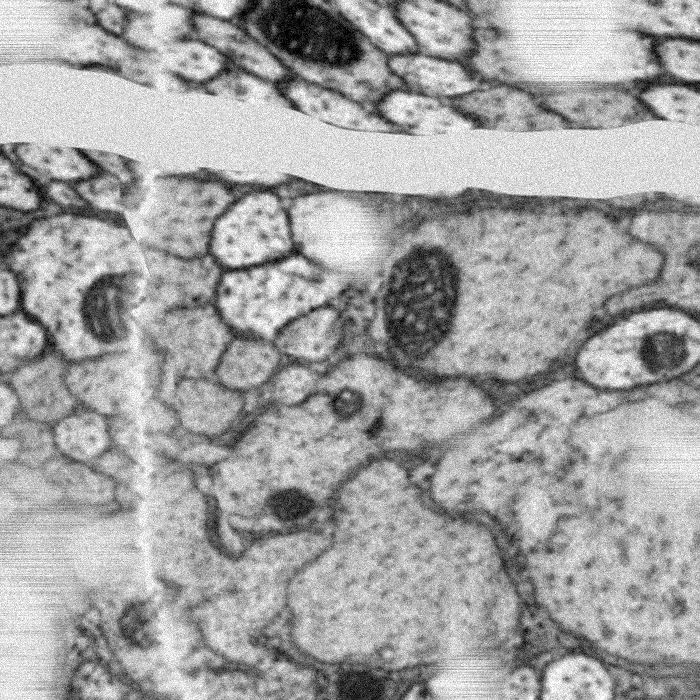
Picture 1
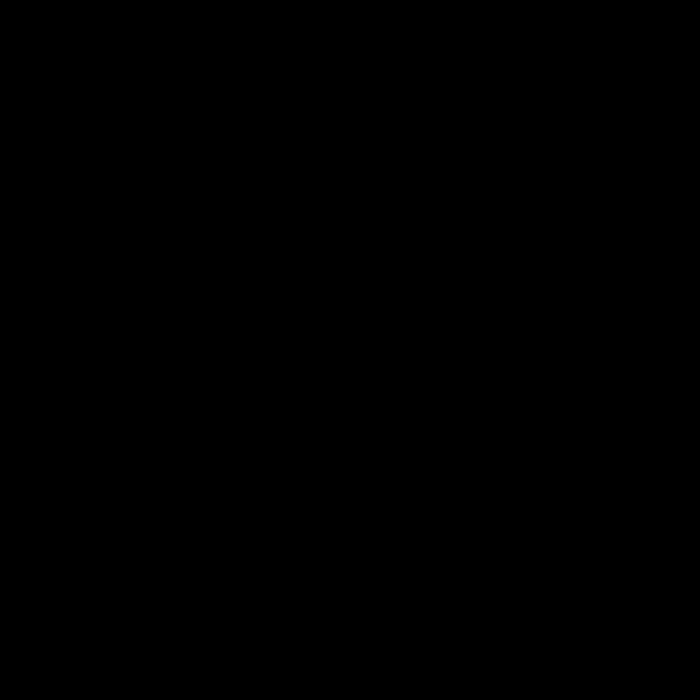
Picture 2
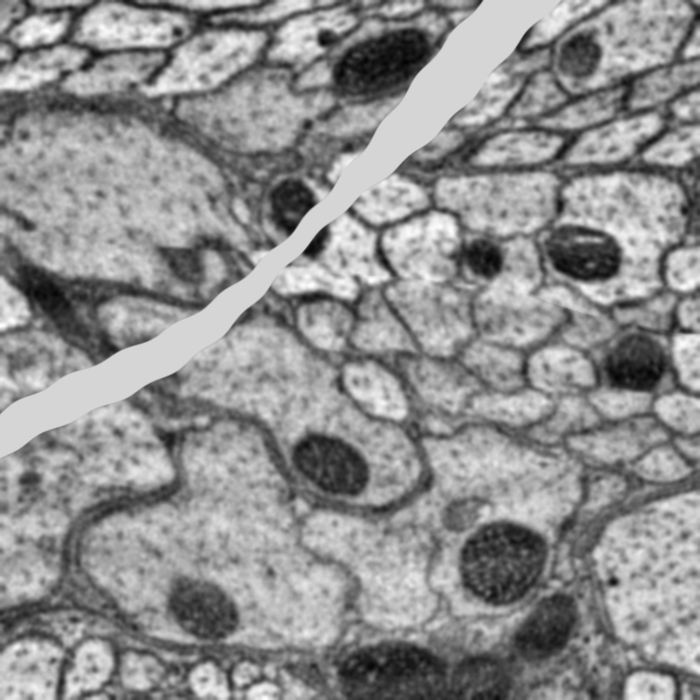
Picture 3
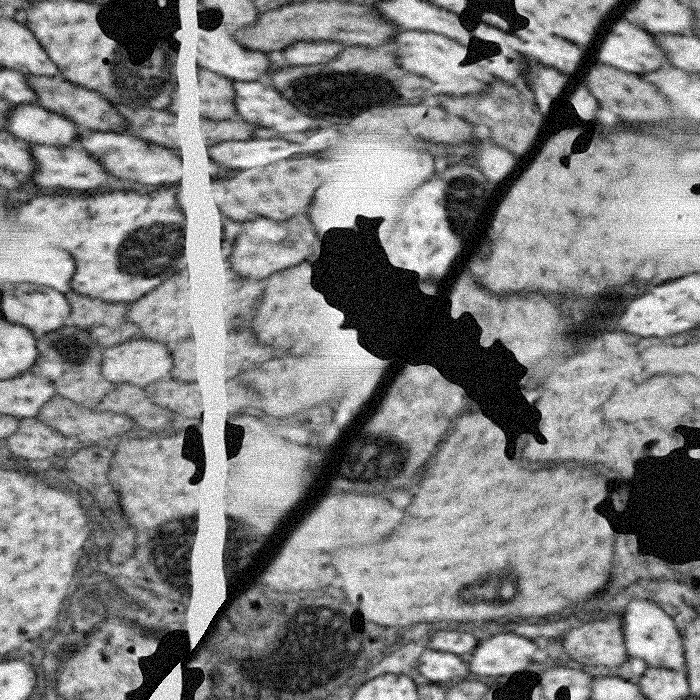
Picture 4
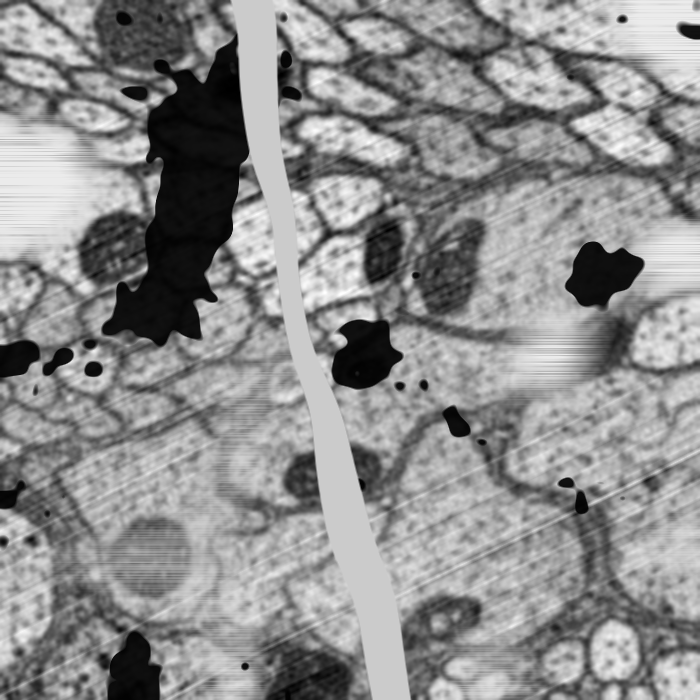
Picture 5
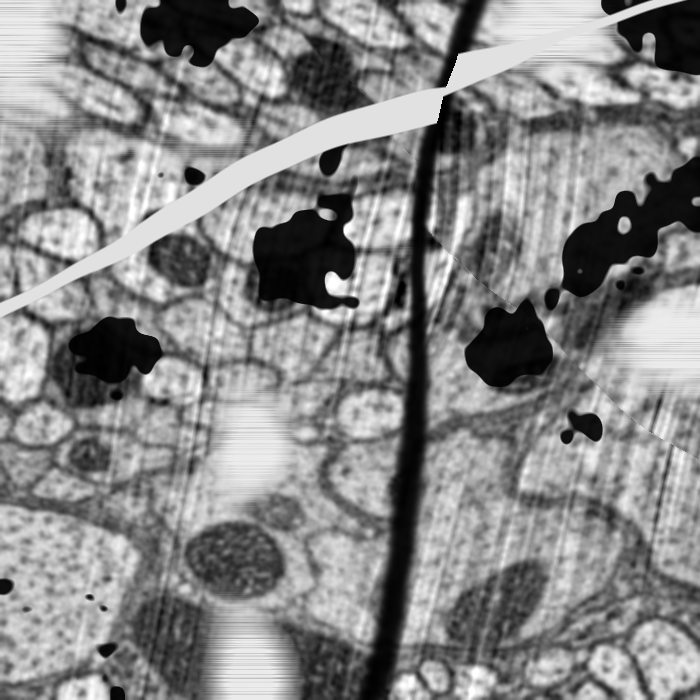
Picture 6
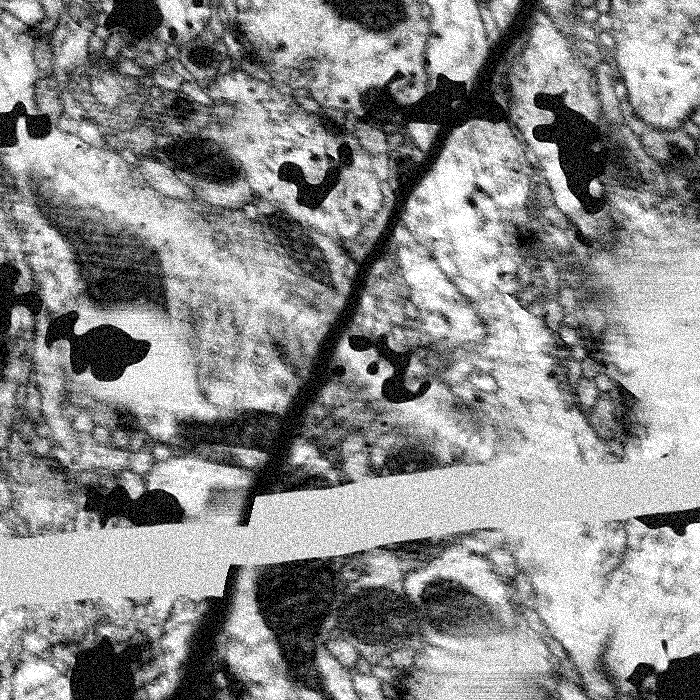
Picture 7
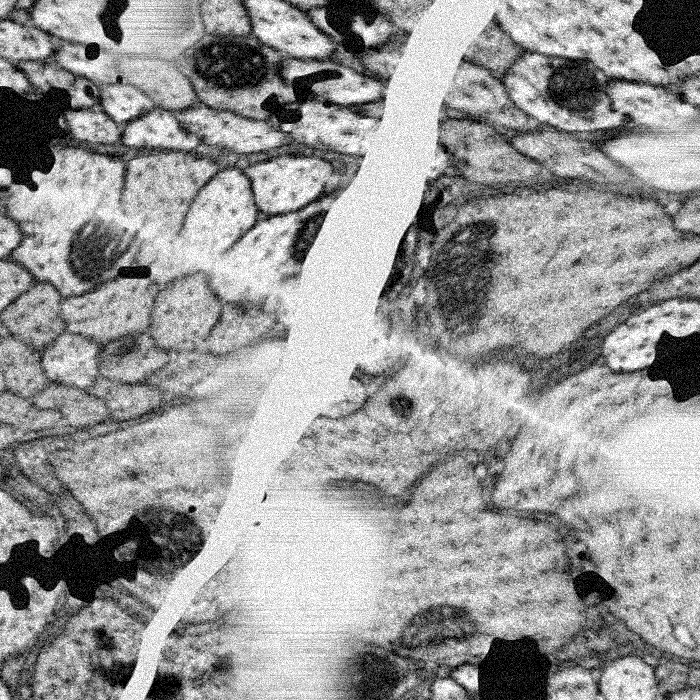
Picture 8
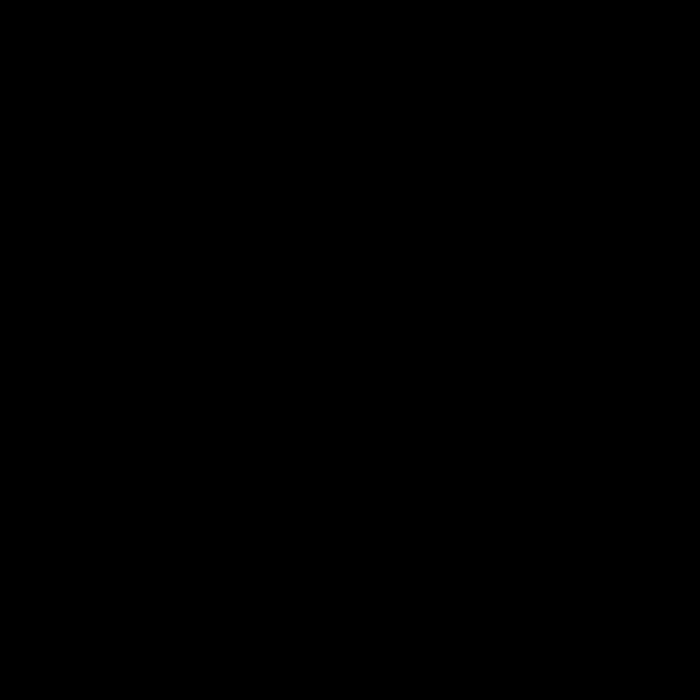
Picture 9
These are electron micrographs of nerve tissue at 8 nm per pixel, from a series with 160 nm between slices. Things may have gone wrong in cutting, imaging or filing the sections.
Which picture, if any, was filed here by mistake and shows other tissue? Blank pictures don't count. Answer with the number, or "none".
7

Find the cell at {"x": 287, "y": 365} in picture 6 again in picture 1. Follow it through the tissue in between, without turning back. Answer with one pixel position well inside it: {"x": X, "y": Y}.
{"x": 191, "y": 344}

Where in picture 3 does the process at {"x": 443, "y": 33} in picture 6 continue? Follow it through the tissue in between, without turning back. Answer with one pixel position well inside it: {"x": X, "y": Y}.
{"x": 195, "y": 68}

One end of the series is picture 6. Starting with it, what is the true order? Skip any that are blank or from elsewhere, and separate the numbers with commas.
6, 3, 4, 5, 8, 1

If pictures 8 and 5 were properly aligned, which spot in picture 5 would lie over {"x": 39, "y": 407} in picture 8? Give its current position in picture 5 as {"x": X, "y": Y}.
{"x": 40, "y": 420}

